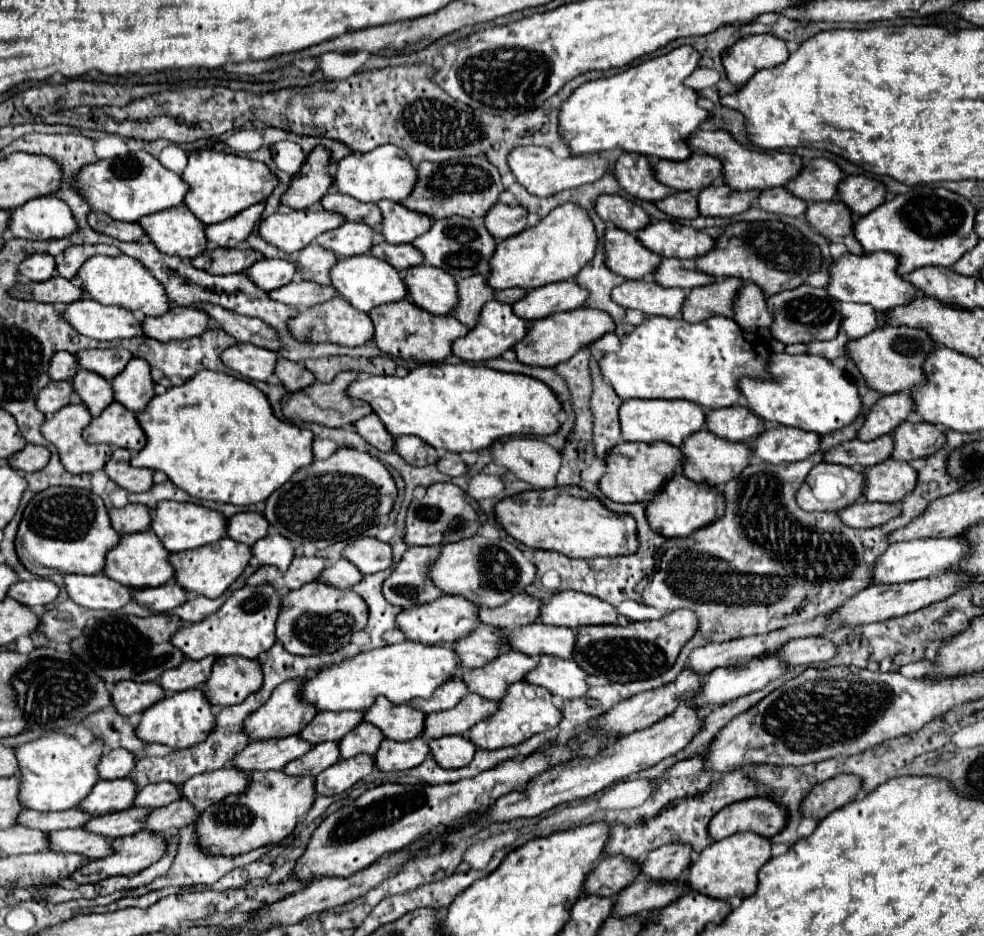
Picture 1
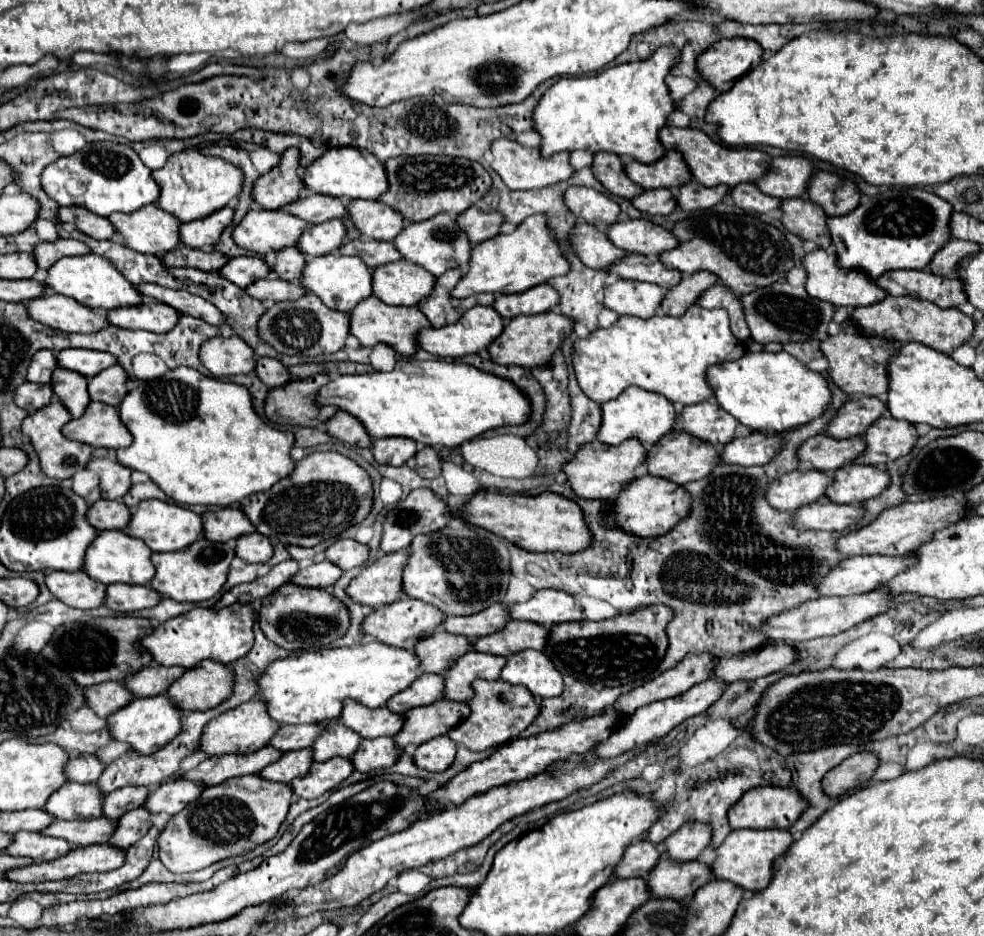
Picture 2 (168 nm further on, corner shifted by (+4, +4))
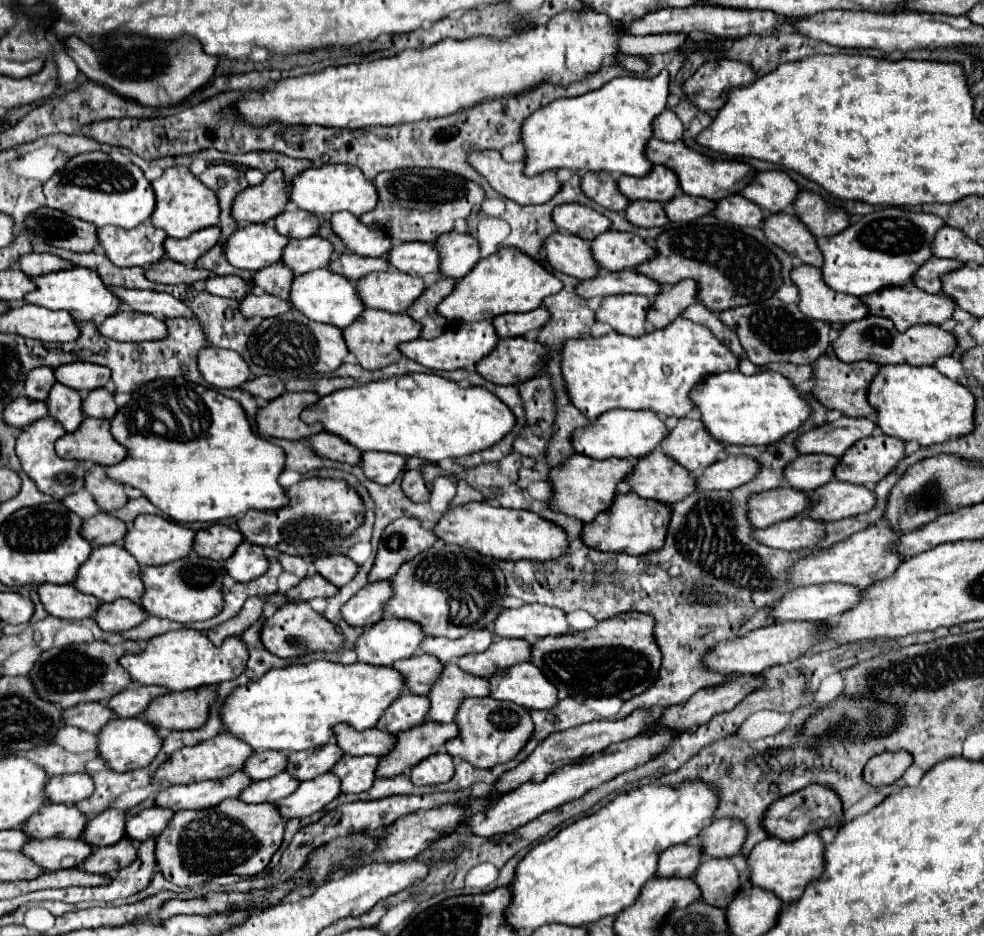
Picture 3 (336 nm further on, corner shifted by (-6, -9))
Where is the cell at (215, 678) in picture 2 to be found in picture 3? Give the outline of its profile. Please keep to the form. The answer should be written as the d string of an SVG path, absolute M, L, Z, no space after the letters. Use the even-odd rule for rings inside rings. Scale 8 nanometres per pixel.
M200 687L180 693L168 693L154 699L144 711L142 719L158 729L182 731L196 729L208 721L208 711L216 701L216 689Z

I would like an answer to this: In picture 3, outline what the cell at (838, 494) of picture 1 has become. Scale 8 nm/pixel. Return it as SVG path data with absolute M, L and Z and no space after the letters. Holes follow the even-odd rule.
M778 487L770 491L762 491L750 497L748 501L748 517L756 529L770 527L772 523L782 523L784 519L792 519L804 511L808 511L810 495L802 493L794 487Z

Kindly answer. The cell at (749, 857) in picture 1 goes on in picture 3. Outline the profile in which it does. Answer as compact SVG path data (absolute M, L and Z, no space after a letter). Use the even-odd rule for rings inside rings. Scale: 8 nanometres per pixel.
M806 833L796 841L764 839L752 849L752 853L746 859L750 871L750 883L756 885L758 889L774 893L784 905L788 905L802 895L808 881L818 879L822 875L822 855L824 855L824 843L820 841L818 833Z

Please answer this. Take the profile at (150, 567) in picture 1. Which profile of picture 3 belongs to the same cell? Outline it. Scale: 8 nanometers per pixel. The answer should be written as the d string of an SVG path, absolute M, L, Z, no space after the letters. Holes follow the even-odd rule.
M104 545L96 547L90 555L90 559L80 567L78 577L74 581L74 587L82 593L94 595L100 601L116 601L118 597L126 597L134 603L140 603L140 595L144 595L144 583L140 583L140 565L136 559L124 551L122 545Z

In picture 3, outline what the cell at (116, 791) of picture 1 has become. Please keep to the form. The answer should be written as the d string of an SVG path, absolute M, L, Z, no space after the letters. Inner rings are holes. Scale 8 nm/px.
M48 803L36 815L32 815L22 829L32 837L80 837L88 817L78 811L76 805Z

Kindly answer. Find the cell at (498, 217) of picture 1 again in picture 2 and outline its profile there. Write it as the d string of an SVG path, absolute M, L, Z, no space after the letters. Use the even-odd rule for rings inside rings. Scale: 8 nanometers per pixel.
M474 206L456 216L456 224L466 232L470 244L480 244L498 234L502 226L502 214L498 212L480 212Z

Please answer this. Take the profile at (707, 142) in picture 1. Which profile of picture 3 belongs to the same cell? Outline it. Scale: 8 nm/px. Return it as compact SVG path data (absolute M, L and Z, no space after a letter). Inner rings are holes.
M652 139L652 141L648 141L646 155L652 163L666 165L668 169L672 169L678 175L680 187L684 193L704 197L710 201L718 201L728 195L740 193L748 183L752 183L752 177L756 177L756 169L750 167L748 163L728 161L728 159L712 159L700 151L690 149L684 141L666 143L660 139Z

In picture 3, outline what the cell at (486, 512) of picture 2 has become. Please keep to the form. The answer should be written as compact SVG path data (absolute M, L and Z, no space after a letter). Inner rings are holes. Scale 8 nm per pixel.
M488 501L450 507L434 527L434 533L446 543L472 547L486 557L506 559L506 561L520 561L528 557L560 559L560 555L568 549L568 535L564 535L564 529L556 527L556 523L540 519L540 515L536 515L534 511L504 509Z

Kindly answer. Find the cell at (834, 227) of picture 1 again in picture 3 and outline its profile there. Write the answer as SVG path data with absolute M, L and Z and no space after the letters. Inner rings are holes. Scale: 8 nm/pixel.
M794 213L766 215L764 233L772 243L802 259L802 263L814 267L824 265L824 255L820 255L820 249L816 249L816 237L800 223L800 219L796 219Z

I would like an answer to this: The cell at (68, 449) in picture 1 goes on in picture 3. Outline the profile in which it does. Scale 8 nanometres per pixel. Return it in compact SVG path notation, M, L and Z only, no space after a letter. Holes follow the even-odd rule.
M46 417L46 419L40 419L40 421L28 425L16 441L16 453L20 457L22 469L36 481L36 485L42 493L48 493L56 499L64 499L70 493L80 491L84 487L84 471L86 471L84 461L68 461L68 459L60 459L56 455L54 443L64 433L66 433L64 427L60 427L60 423L56 423L56 419Z

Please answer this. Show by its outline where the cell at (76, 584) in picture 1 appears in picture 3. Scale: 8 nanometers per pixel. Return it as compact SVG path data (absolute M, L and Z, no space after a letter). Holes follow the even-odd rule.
M44 583L38 587L38 593L40 593L40 601L44 609L50 615L68 619L68 621L80 621L80 619L94 617L94 613L100 607L98 599L92 599L90 595L76 591L76 587L72 585Z

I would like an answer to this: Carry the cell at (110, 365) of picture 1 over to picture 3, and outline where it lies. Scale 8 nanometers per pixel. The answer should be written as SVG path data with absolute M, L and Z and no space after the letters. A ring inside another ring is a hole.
M68 363L56 369L58 383L72 387L80 393L90 393L92 389L104 387L110 381L110 377L112 377L112 371L96 363Z

